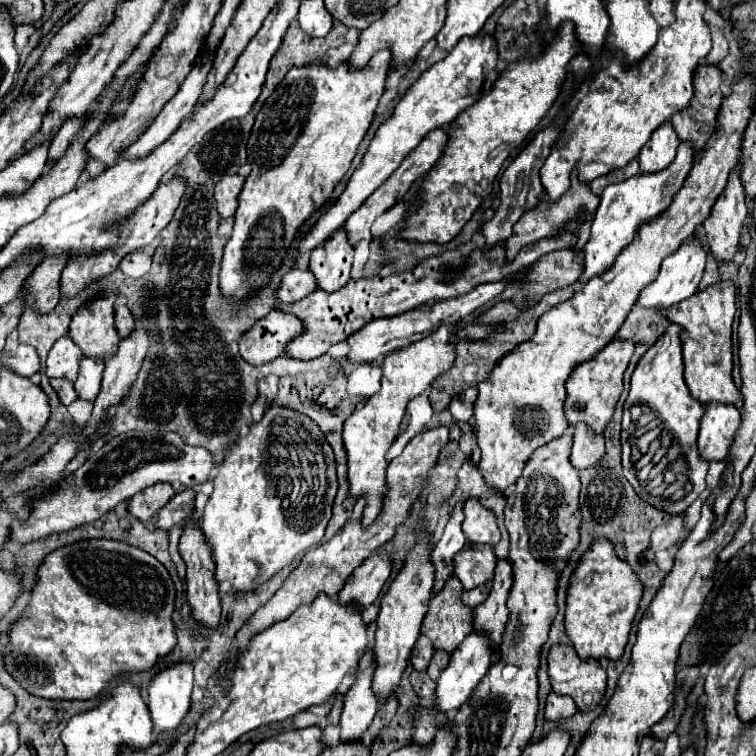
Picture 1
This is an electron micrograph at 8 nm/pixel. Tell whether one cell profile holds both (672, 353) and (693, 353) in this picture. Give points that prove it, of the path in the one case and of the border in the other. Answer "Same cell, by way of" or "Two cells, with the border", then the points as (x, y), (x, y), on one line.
Two cells, with the border (671, 323), (677, 324), (681, 328), (680, 340), (685, 366), (684, 378), (688, 390), (696, 400), (705, 405)

